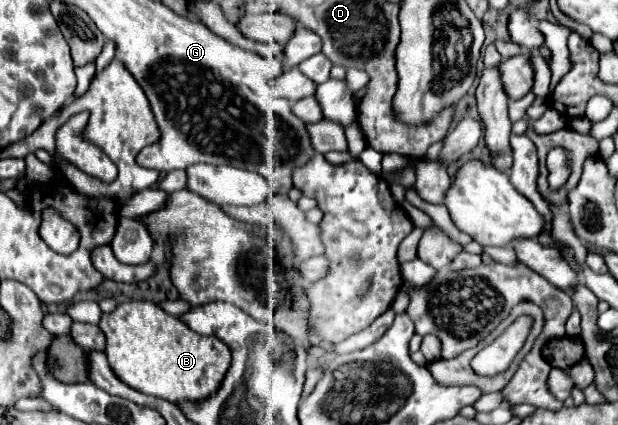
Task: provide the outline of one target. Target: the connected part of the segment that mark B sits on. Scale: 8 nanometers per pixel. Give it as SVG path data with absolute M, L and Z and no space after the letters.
M128 301L118 305L110 313L102 313L100 329L106 333L106 357L116 377L144 395L160 397L172 403L184 399L186 401L206 399L216 391L216 387L224 379L224 373L230 367L230 349L224 341L220 341L218 337L204 337L194 333L178 317L168 315L152 301Z

